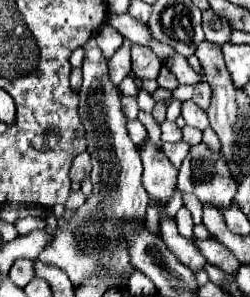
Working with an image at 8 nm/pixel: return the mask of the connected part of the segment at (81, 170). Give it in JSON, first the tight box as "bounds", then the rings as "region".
{"bounds":[71,152,91,182],"region":[[[87,152],[75,156],[73,166],[71,166],[71,180],[81,182],[91,174],[91,156]]]}

